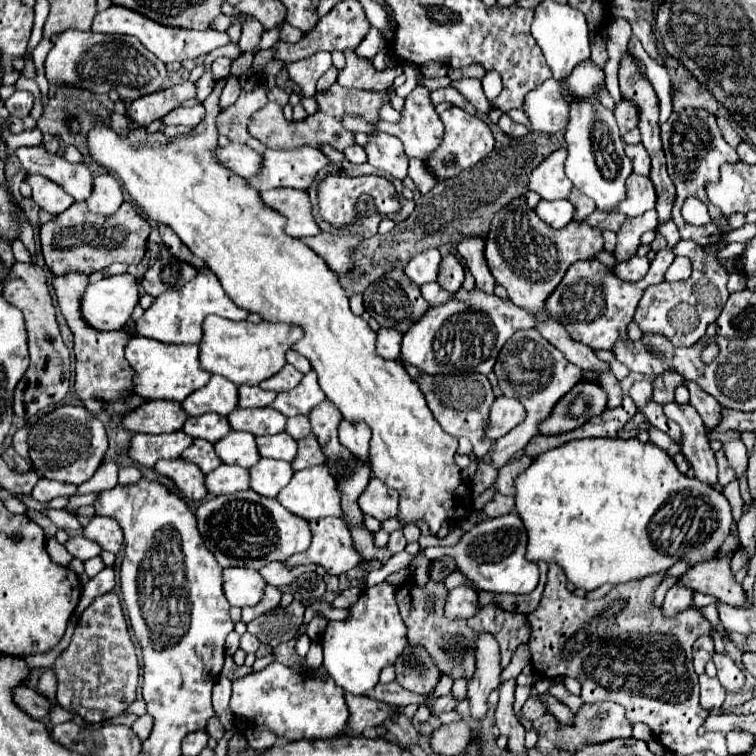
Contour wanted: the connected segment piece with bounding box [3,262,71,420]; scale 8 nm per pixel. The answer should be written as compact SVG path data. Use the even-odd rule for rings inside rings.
M15 262L7 274L7 282L3 284L3 298L9 304L17 306L25 318L31 362L29 362L29 368L25 370L25 374L21 376L19 384L15 386L13 412L25 420L31 420L41 408L57 404L67 396L69 376L71 376L69 350L63 344L57 320L55 320L55 308L53 308L49 288L45 284L45 272L37 264Z

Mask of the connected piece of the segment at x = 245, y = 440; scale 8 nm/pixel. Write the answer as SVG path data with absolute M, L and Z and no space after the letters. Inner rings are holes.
M229 432L225 438L215 442L215 452L223 464L235 464L249 468L259 460L255 438L241 432Z

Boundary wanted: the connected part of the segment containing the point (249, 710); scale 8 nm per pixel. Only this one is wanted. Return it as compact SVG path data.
M279 662L269 664L261 672L233 682L231 712L245 716L259 728L273 730L279 738L301 740L301 738L331 738L343 732L347 722L347 706L343 702L343 690L333 686L333 680L319 680L301 672L295 672Z

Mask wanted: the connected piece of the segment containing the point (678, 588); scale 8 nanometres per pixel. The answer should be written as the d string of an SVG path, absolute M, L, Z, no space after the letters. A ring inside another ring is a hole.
M675 584L667 596L665 596L665 602L663 602L663 614L665 616L675 616L683 610L689 610L689 608L697 608L693 604L693 590L689 590L687 586L681 586L681 584Z

